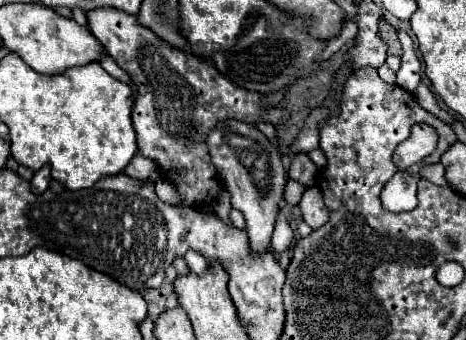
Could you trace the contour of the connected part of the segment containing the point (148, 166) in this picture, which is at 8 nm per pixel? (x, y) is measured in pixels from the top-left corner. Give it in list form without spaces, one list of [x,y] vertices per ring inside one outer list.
[[[137,154],[137,158],[133,158],[129,162],[129,166],[125,168],[125,172],[129,176],[135,176],[135,178],[147,178],[147,180],[157,180],[159,178],[159,172],[155,168],[155,164],[147,158],[141,158],[141,154]]]

